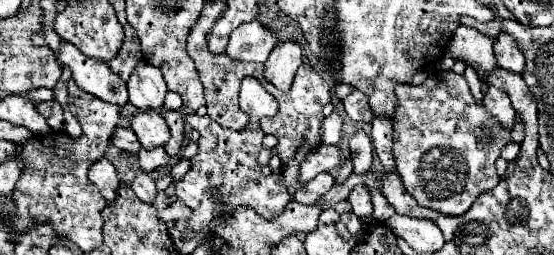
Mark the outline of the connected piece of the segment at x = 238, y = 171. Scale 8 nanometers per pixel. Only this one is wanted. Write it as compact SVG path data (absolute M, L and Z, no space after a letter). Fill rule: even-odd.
M195 113L187 115L187 123L199 131L199 151L191 159L191 167L187 175L181 181L175 181L175 197L183 201L187 207L191 207L191 217L185 221L177 221L177 229L183 231L183 239L189 239L199 233L203 225L209 227L213 219L219 219L221 215L233 211L233 207L247 205L261 217L275 217L279 215L287 203L291 201L291 195L285 187L285 181L281 173L273 171L271 175L263 175L261 167L257 163L257 155L261 151L263 131L255 119L247 123L243 131L233 131L217 125L209 115L199 117Z

